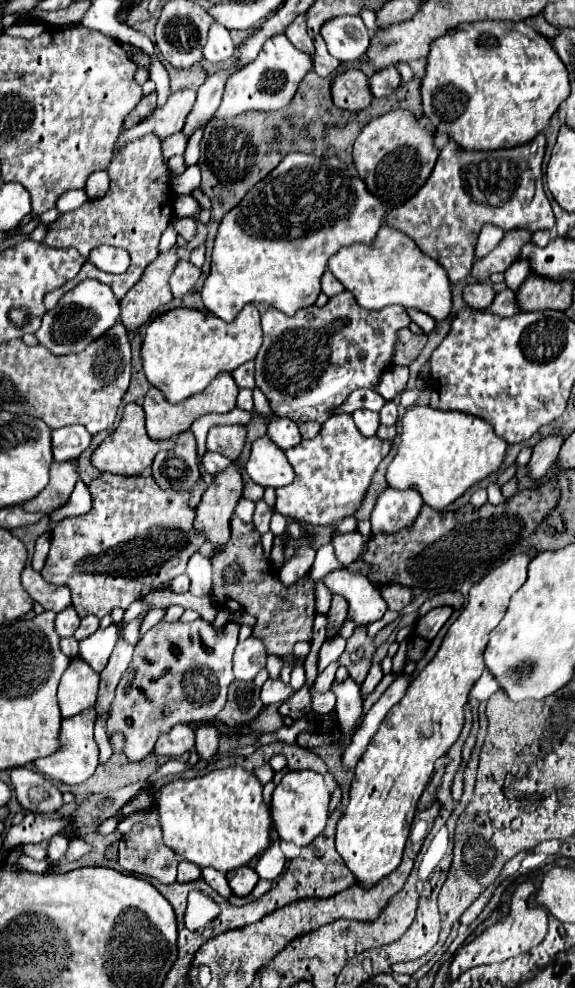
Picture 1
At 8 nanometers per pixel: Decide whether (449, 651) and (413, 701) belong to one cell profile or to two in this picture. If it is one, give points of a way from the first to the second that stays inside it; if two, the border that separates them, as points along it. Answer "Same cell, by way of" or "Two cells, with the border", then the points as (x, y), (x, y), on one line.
Same cell, by way of (418, 705)

